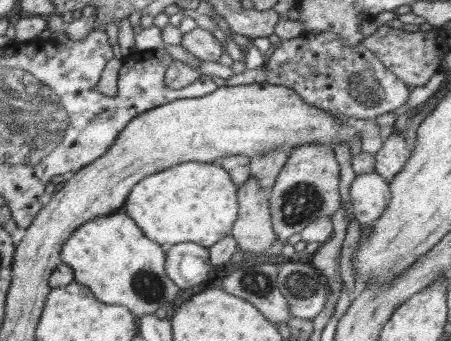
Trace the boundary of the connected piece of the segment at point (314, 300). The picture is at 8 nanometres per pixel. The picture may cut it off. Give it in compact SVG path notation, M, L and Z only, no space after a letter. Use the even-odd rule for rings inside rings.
M298 259L279 263L277 286L289 303L291 315L299 319L315 319L324 310L331 294L328 278L312 264Z

